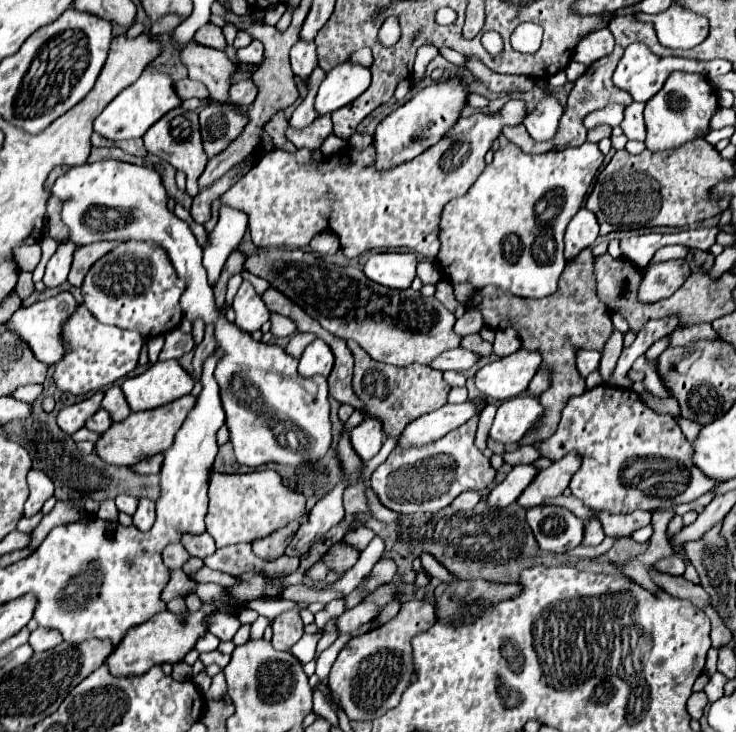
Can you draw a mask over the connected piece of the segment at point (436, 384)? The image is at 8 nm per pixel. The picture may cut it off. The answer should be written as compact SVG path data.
M347 341L355 357L355 375L353 375L353 389L357 397L365 403L367 411L383 421L385 435L401 435L405 425L415 421L417 417L431 413L447 403L447 395L451 385L443 379L441 371L423 367L423 365L409 365L409 367L395 367L387 363L373 361L355 341Z

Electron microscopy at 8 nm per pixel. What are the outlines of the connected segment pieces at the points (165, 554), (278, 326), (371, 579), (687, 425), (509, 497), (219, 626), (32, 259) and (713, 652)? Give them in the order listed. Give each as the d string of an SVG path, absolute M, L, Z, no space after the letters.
M173 543L161 551L161 557L169 569L181 569L181 565L189 559L189 553L181 543Z
M271 313L271 333L275 339L279 337L289 337L295 333L295 323L283 315Z
M385 557L385 559L381 559L379 563L375 563L375 567L373 567L373 571L369 573L367 583L365 583L367 595L373 593L377 587L381 587L381 585L385 585L385 583L391 583L391 581L395 579L395 575L397 575L397 565L395 565L393 559L387 559L387 557Z
M679 417L679 425L681 425L681 431L687 435L687 439L693 443L697 439L697 433L701 431L701 427L697 423L691 423L691 421L685 421L683 417Z
M515 465L511 469L511 473L505 477L505 481L501 481L491 491L491 495L487 497L487 501L491 505L497 505L497 507L511 505L527 489L527 485L533 481L533 477L537 473L539 473L539 469L535 465Z
M227 611L227 613L215 613L209 621L209 633L219 637L221 641L231 641L233 635L239 629L239 619L237 611Z
M38 243L23 245L23 247L13 249L13 255L17 257L17 263L22 271L32 272L41 259L41 247Z
M711 647L707 653L704 674L709 678L717 671L718 650Z

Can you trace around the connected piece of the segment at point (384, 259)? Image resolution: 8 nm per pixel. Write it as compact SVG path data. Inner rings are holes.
M373 253L363 265L363 273L377 285L409 289L415 279L415 267L415 253Z

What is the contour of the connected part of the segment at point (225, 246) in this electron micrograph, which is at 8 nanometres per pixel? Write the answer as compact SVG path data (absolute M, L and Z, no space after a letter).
M221 205L219 221L215 229L209 233L207 243L203 245L203 267L207 271L211 287L215 287L215 283L219 281L219 275L229 255L239 249L239 243L249 223L247 219L249 217L245 211L237 211L229 205Z

